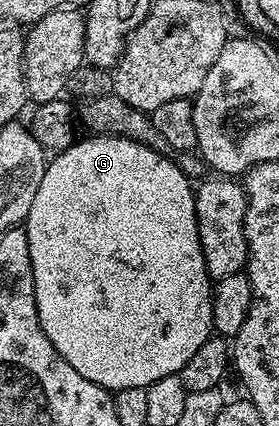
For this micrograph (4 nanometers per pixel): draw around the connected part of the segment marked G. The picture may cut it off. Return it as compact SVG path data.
M90 135L85 138L79 138L66 151L57 152L47 162L44 181L40 181L40 189L36 189L36 197L32 200L32 209L28 209L24 226L32 261L36 313L56 353L60 353L60 357L64 357L64 361L68 361L68 365L72 365L72 369L80 373L80 377L88 377L88 381L111 393L120 389L148 388L160 381L160 377L181 373L184 365L188 365L192 353L196 353L196 349L200 349L204 341L211 339L214 331L210 300L212 280L204 265L204 253L200 249L194 208L195 188L192 180L181 171L169 154L149 148L148 145L140 145L136 141L128 141L124 137Z

